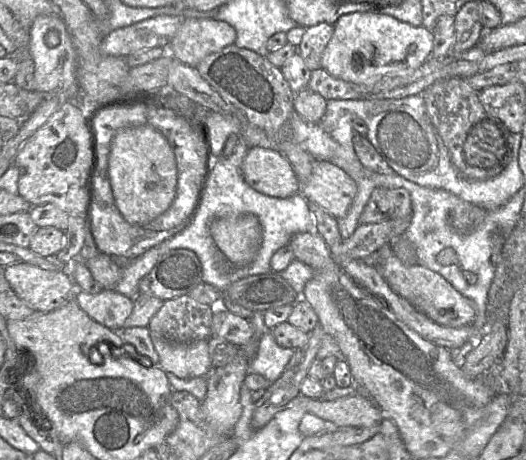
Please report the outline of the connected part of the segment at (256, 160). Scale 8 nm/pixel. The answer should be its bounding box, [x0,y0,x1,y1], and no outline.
[242,148,301,198]

